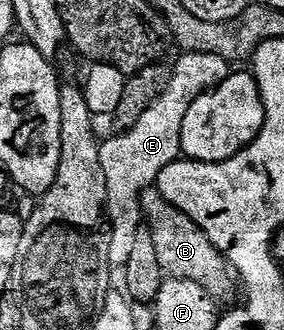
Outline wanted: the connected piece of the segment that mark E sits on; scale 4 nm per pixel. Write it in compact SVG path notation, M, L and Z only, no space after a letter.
M204 52L195 54L183 53L182 59L178 63L173 63L172 80L168 88L136 120L136 124L131 130L124 130L115 133L115 138L103 141L100 145L100 168L104 168L106 177L106 204L108 207L108 229L110 231L110 264L114 268L124 268L128 264L128 256L132 253L132 244L136 244L136 232L143 229L144 219L142 216L142 193L151 189L157 183L160 172L168 168L168 164L179 161L182 154L182 129L184 128L184 116L188 116L188 108L200 95L205 94L207 90L214 89L232 72L231 63L225 62L220 56L208 56Z

